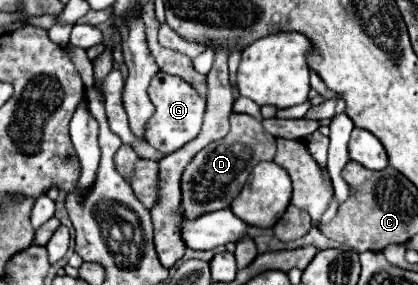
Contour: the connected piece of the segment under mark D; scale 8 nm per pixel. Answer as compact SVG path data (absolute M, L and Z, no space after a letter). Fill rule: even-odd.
M234 112L230 116L230 132L222 140L216 140L208 148L200 150L182 174L182 206L186 210L186 218L192 220L210 210L230 208L232 200L240 194L244 182L248 180L252 166L272 160L274 154L276 138L270 136L256 118Z

